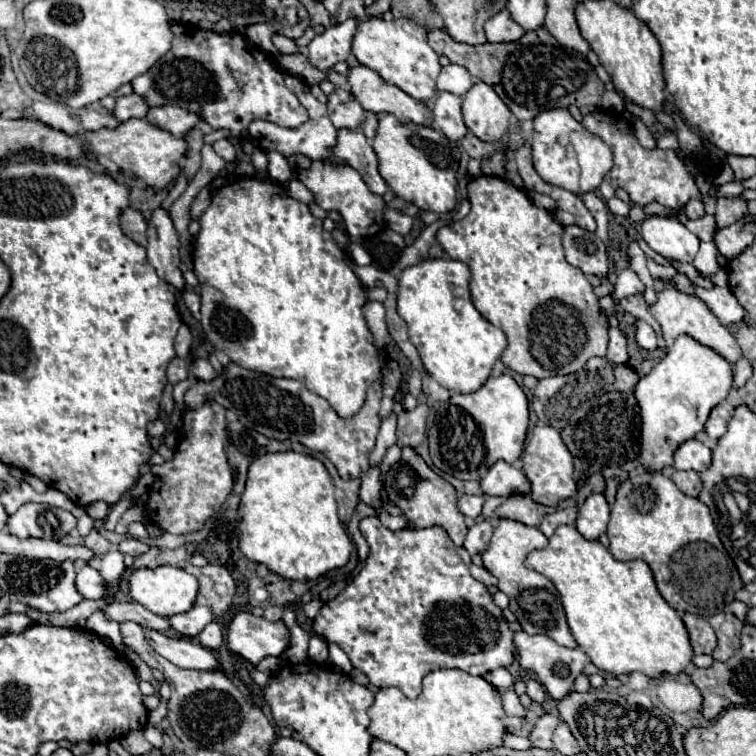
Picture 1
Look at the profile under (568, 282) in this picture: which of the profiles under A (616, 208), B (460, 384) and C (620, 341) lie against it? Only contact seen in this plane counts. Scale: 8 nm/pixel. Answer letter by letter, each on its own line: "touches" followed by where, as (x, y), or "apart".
A: apart
B: touches (476, 308)
C: touches (607, 341)

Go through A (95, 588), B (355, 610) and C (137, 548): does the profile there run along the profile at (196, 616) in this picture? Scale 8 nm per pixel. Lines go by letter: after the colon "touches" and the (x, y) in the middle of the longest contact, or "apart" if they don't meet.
A: apart
B: apart
C: apart

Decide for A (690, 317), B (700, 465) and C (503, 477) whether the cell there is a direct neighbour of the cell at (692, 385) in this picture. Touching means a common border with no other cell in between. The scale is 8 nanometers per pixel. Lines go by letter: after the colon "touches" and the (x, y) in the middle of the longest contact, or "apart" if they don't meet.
A: touches (703, 345)
B: touches (677, 448)
C: apart

